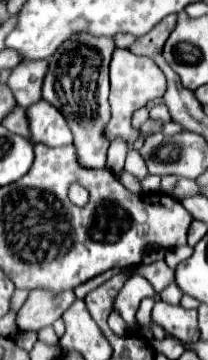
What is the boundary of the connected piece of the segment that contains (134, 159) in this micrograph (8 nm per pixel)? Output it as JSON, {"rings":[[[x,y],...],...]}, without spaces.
{"rings":[[[134,149],[128,153],[124,169],[126,169],[128,173],[136,175],[138,179],[142,179],[142,177],[146,177],[146,175],[148,175],[148,169],[146,169],[146,165],[144,165],[144,159],[142,159],[142,157],[140,157],[140,153],[138,153],[138,151],[134,151]]]}

